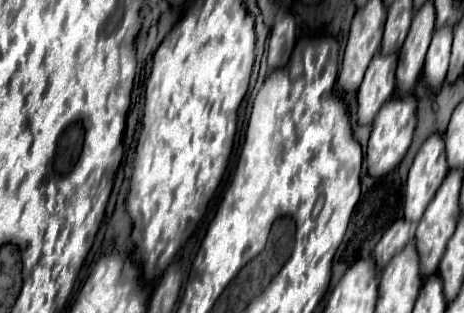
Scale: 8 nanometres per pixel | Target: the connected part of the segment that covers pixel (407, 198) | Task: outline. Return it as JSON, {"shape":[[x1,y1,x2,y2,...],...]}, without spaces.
{"shape":[[432,135,418,151,406,183,404,193,404,219,408,223,418,223,434,199,438,187,448,175,448,163,444,153,444,139]]}

